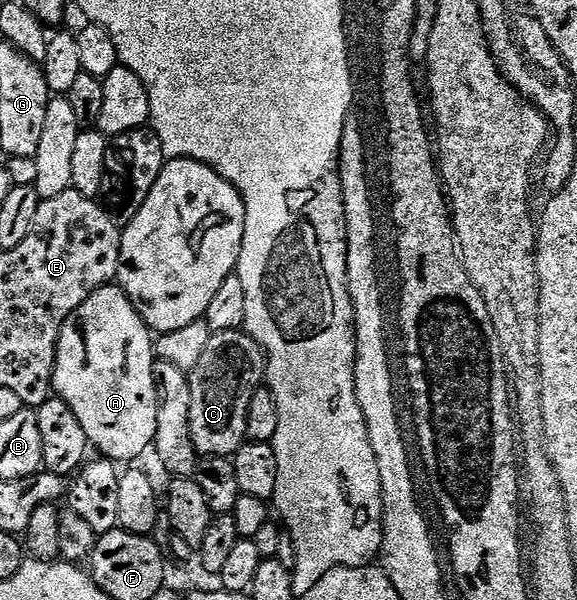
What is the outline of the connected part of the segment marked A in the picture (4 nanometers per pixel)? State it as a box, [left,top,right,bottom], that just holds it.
[53,286,158,464]

